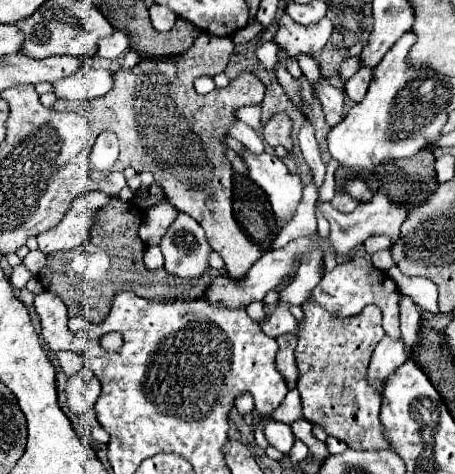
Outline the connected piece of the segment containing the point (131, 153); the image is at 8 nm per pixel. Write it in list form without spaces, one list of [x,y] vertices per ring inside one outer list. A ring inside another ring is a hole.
[[[201,34],[195,44],[177,58],[165,58],[165,62],[159,60],[151,64],[141,62],[129,70],[117,70],[115,86],[109,94],[92,101],[72,100],[78,104],[57,100],[55,110],[81,114],[91,126],[93,148],[103,130],[113,132],[121,146],[121,154],[111,170],[124,171],[131,166],[137,172],[153,172],[155,182],[167,196],[167,202],[179,212],[195,218],[203,226],[209,246],[223,258],[227,272],[233,278],[243,278],[251,264],[261,256],[261,250],[247,238],[233,216],[233,168],[225,158],[225,146],[219,138],[227,136],[229,126],[237,118],[235,112],[239,106],[263,102],[265,86],[255,74],[243,72],[231,80],[227,88],[215,88],[211,94],[199,96],[193,90],[195,78],[223,72],[231,54],[233,42],[227,36]],[[95,105],[99,105],[99,110],[95,110]]]

